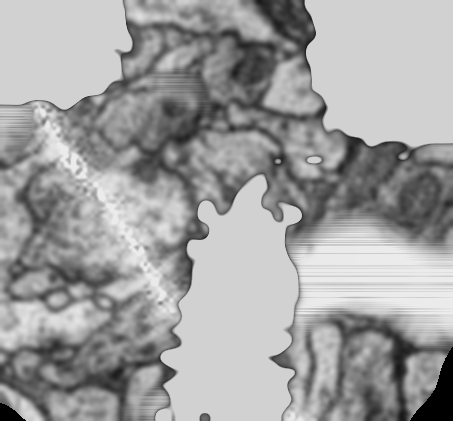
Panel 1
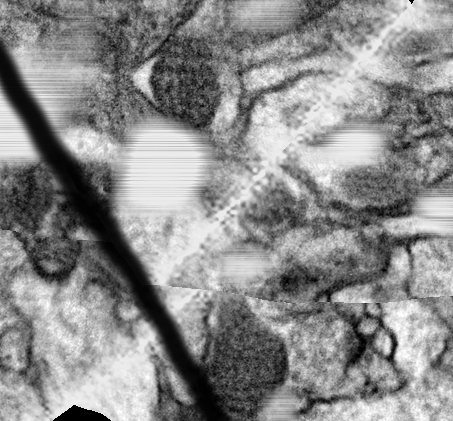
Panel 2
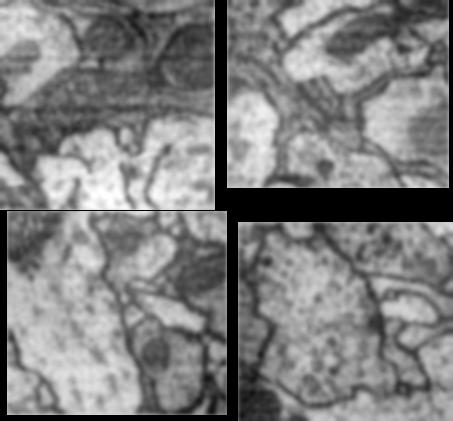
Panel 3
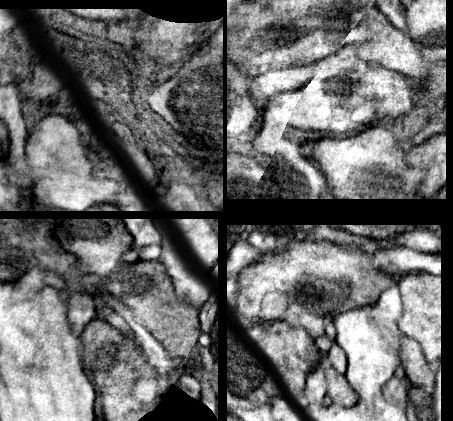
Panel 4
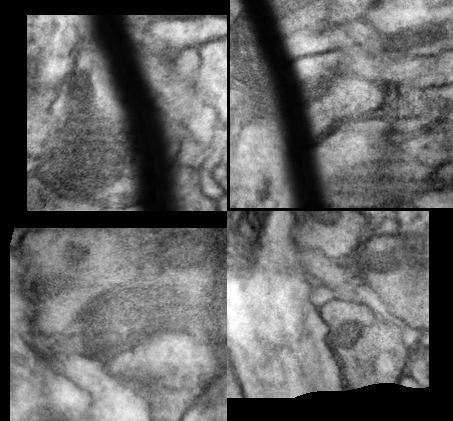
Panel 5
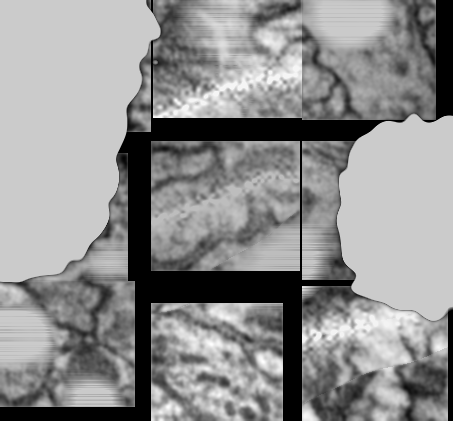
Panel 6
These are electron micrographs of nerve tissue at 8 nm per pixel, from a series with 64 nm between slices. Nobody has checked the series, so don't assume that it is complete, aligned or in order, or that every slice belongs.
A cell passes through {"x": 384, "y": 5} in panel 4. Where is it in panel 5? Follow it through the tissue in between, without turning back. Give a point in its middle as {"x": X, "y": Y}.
{"x": 370, "y": 42}

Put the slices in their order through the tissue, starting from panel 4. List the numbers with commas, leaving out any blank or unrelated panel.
4, 2, 5, 1, 6, 3

